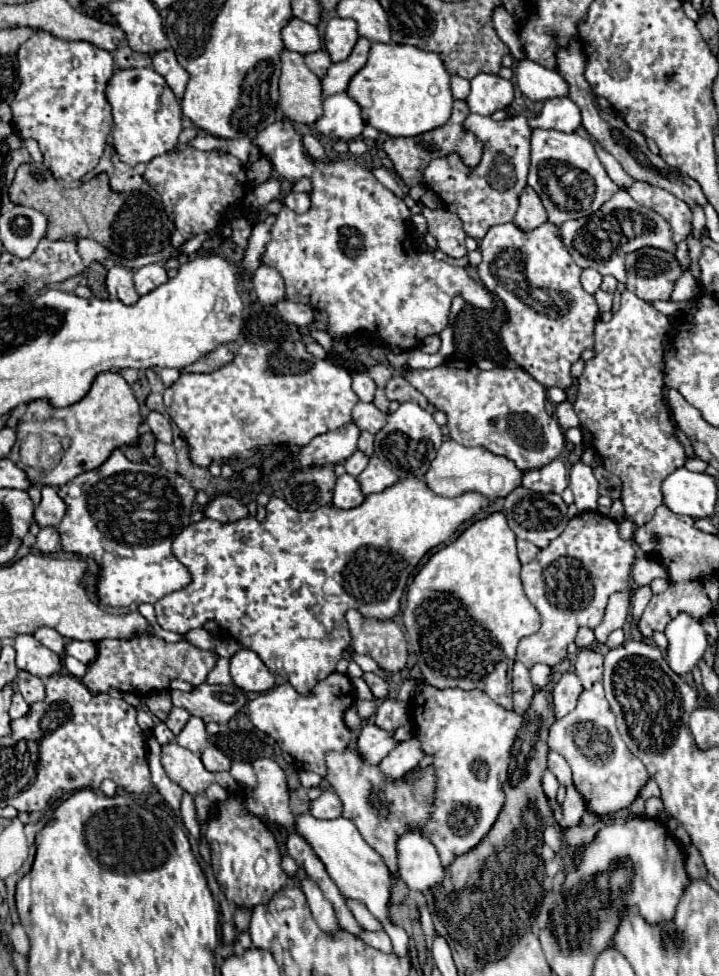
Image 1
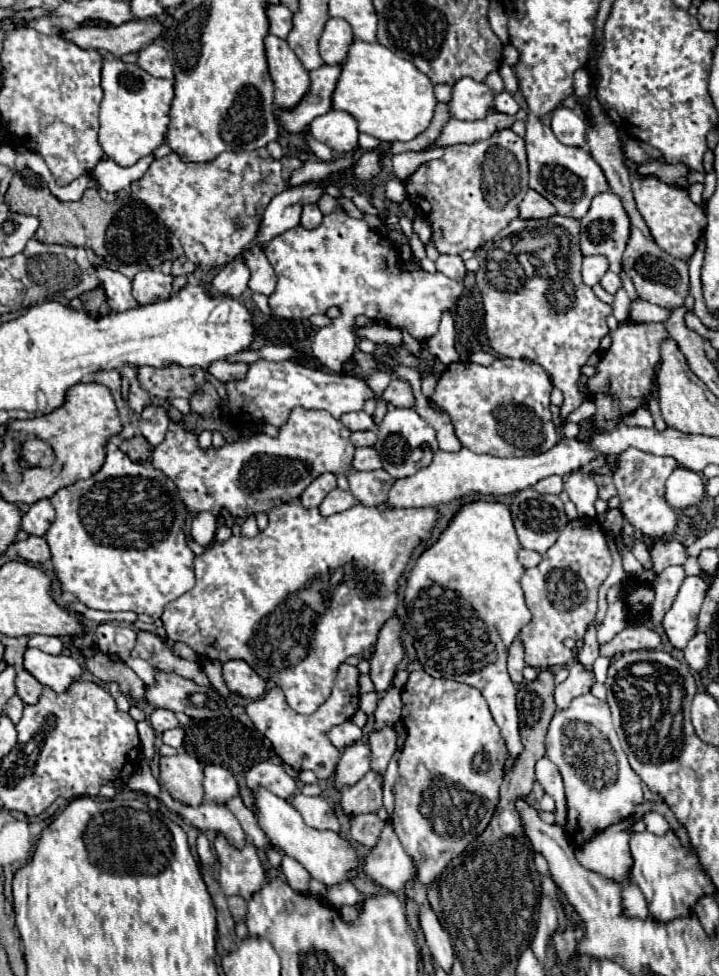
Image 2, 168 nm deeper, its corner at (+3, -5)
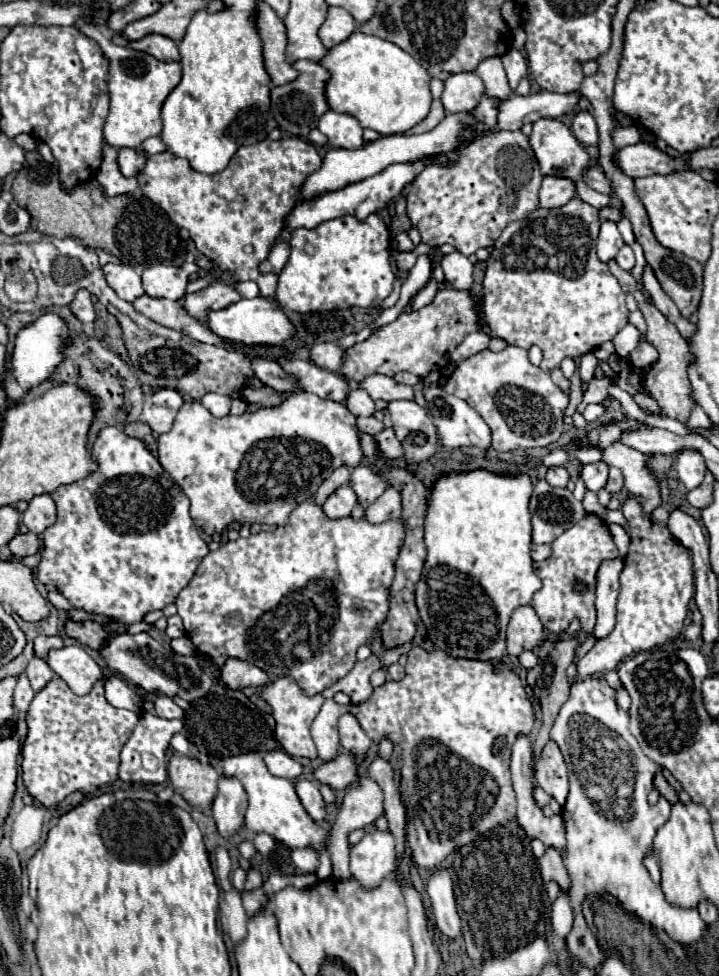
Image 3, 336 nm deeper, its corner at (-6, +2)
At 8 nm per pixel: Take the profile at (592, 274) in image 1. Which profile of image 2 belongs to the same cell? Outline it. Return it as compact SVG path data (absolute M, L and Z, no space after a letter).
M589 255L583 257L583 283L593 287L595 283L601 281L601 277L607 273L607 259L603 255Z

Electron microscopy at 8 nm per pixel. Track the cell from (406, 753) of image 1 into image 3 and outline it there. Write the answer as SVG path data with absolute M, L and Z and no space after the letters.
M364 776L358 780L356 786L352 786L342 802L342 808L336 816L336 822L330 830L330 840L328 840L328 852L332 856L334 862L334 876L338 880L352 880L352 872L348 866L348 852L350 852L350 844L348 844L348 834L356 828L364 828L364 826L372 826L374 820L384 812L384 794L382 788L376 784L376 780L372 780L370 776Z

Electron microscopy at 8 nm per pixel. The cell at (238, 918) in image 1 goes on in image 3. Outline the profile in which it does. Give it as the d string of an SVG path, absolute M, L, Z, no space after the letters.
M250 868L250 870L248 870L246 884L244 884L244 890L246 890L246 892L252 892L252 890L256 890L256 888L260 888L260 886L262 886L262 876L260 876L260 872L258 872L256 868Z

